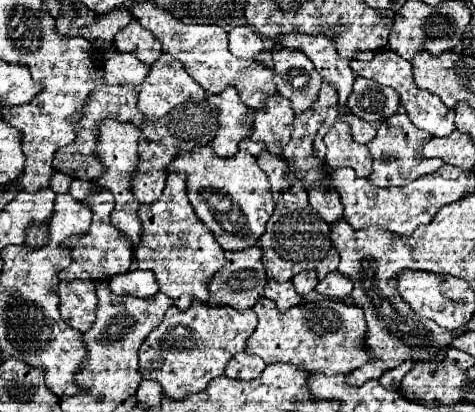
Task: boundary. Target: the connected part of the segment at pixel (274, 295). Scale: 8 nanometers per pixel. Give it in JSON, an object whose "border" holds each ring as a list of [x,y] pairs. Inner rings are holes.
{"border":[[[268,282],[266,288],[264,288],[264,296],[270,298],[272,302],[276,302],[276,308],[284,314],[286,310],[290,310],[292,306],[304,302],[304,298],[294,292],[292,284],[290,282],[284,282],[284,284],[276,284],[276,282]]]}

